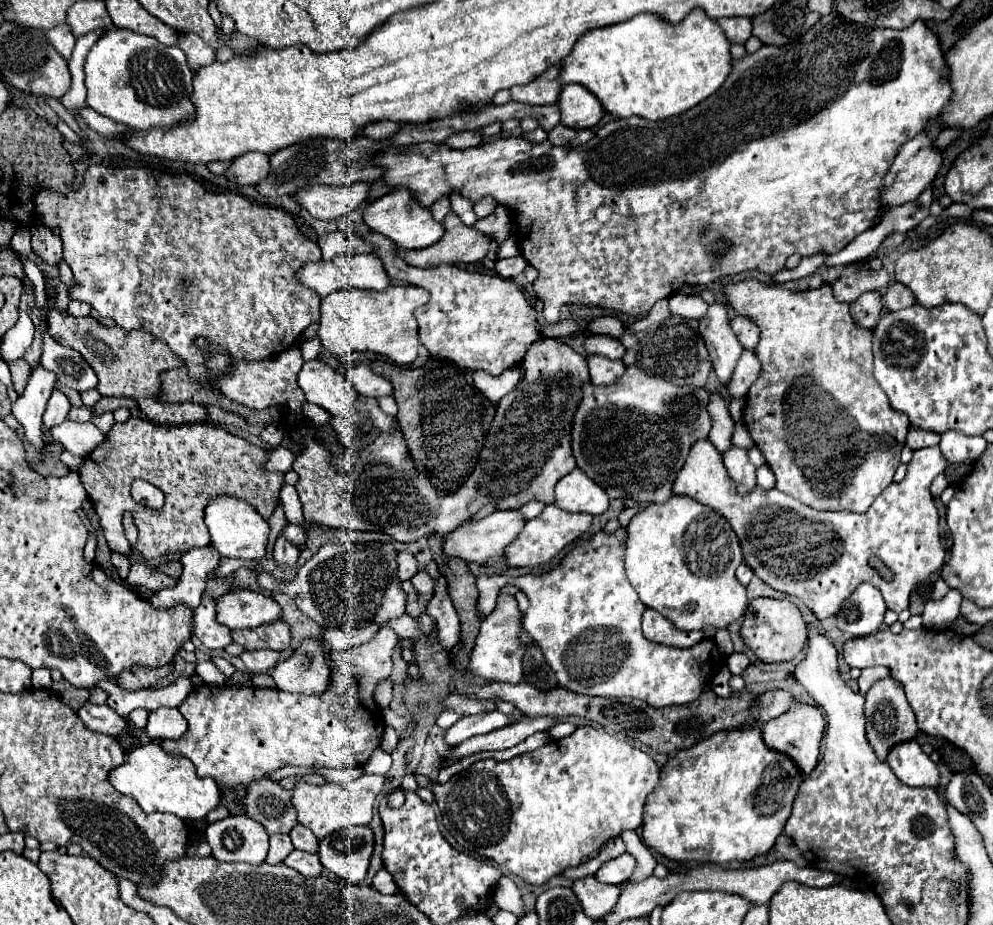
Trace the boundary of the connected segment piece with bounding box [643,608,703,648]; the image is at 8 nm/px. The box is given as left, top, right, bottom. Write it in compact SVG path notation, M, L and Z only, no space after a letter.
M647 608L643 614L643 634L649 642L671 648L691 648L703 640L701 632L677 632L669 620L651 608Z

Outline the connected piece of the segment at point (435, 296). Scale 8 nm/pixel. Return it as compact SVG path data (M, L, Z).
M371 232L365 240L377 246L375 256L381 258L391 278L429 290L431 298L415 310L415 318L419 324L419 340L431 356L447 358L465 370L485 370L491 376L499 376L503 370L519 366L529 346L541 338L537 312L513 280L469 272L449 264L415 268L395 254L397 246L389 238Z

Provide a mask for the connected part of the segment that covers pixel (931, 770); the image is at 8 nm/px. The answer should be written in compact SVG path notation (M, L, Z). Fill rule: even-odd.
M911 740L909 744L899 744L889 752L887 764L893 768L895 776L905 782L907 786L927 786L927 788L939 788L939 768L937 764L921 750L921 746Z

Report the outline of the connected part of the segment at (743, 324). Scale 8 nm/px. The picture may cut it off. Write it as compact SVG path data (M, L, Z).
M735 316L731 320L731 328L733 328L735 336L739 338L739 342L741 342L741 346L745 350L753 350L757 346L757 342L759 342L759 328L749 318Z

